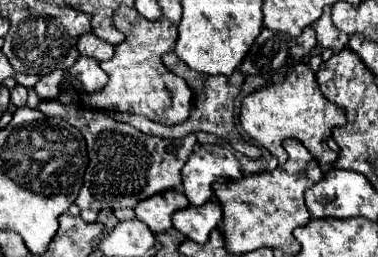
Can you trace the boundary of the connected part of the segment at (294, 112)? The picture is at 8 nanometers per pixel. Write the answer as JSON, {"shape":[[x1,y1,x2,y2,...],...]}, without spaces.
{"shape":[[297,63,283,83,273,83,247,95,241,103,239,119,245,133,251,139,259,141,267,151,271,151,271,155,275,155,281,165,287,161,283,141,293,137,311,151,311,155,319,161,321,167,329,167,337,161,337,153,329,149,327,139,331,137,331,131,335,127,343,127,347,121,345,109,323,97,323,93,317,87,315,73,305,63]]}

